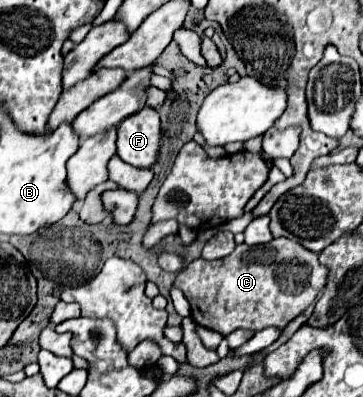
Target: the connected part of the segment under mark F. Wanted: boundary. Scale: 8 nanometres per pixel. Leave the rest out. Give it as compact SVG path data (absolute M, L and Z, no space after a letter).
M146 106L138 114L128 116L118 128L118 156L136 168L152 168L162 142L158 112Z

